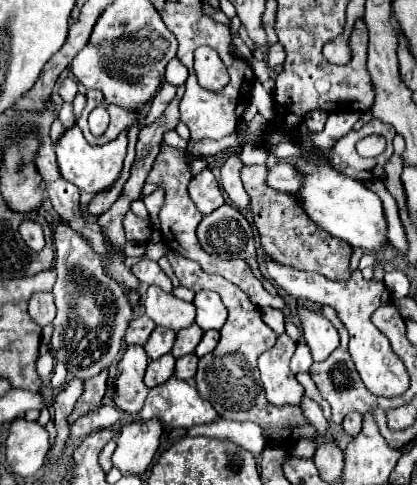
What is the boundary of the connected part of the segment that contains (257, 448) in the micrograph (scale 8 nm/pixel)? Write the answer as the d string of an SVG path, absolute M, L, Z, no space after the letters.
M218 417L216 423L210 425L202 425L202 427L191 427L186 429L188 437L196 437L196 435L206 435L206 437L214 437L214 439L232 439L236 445L248 449L255 457L262 453L265 448L265 441L260 437L260 427L250 423L250 421L230 421L224 417Z

